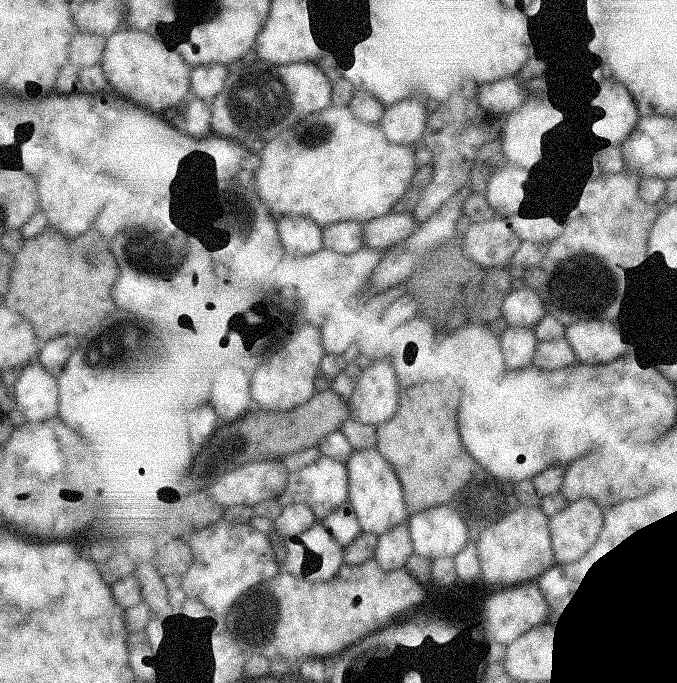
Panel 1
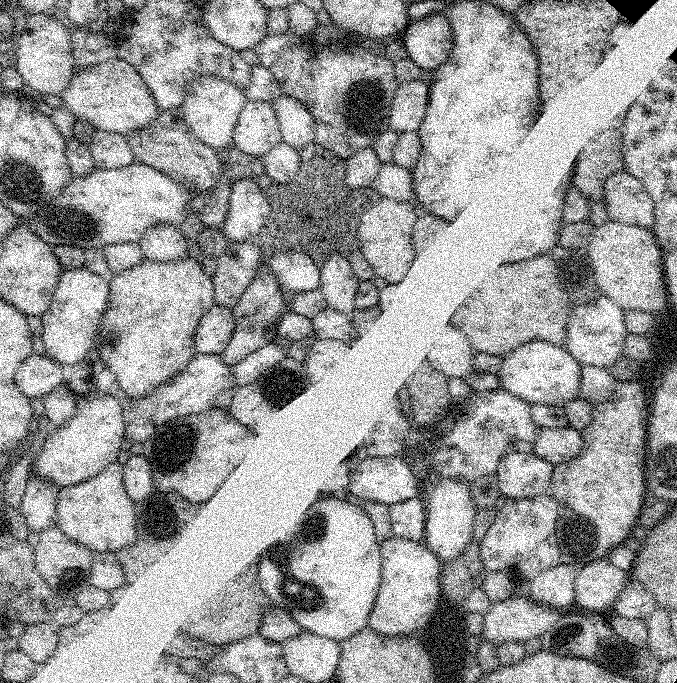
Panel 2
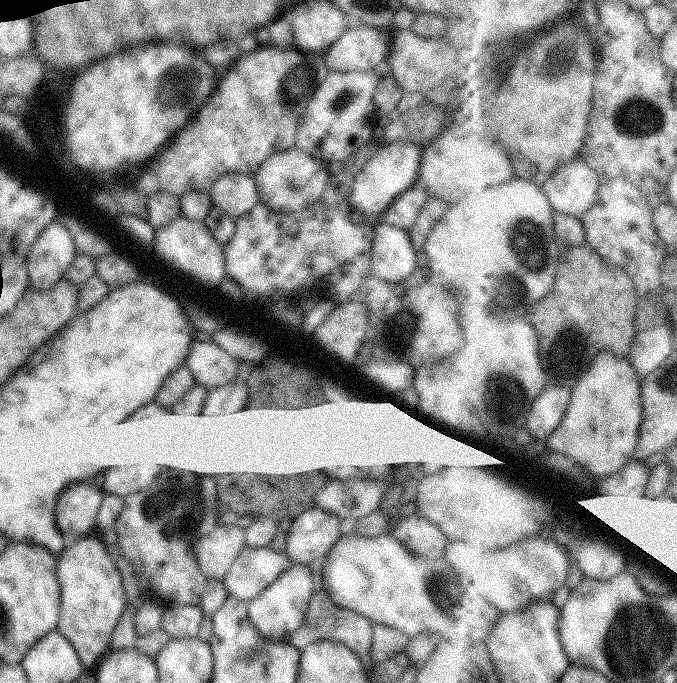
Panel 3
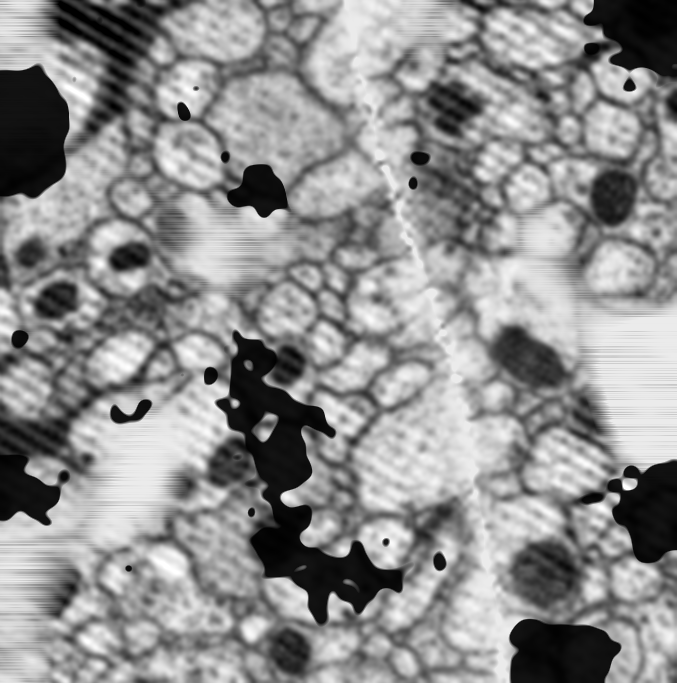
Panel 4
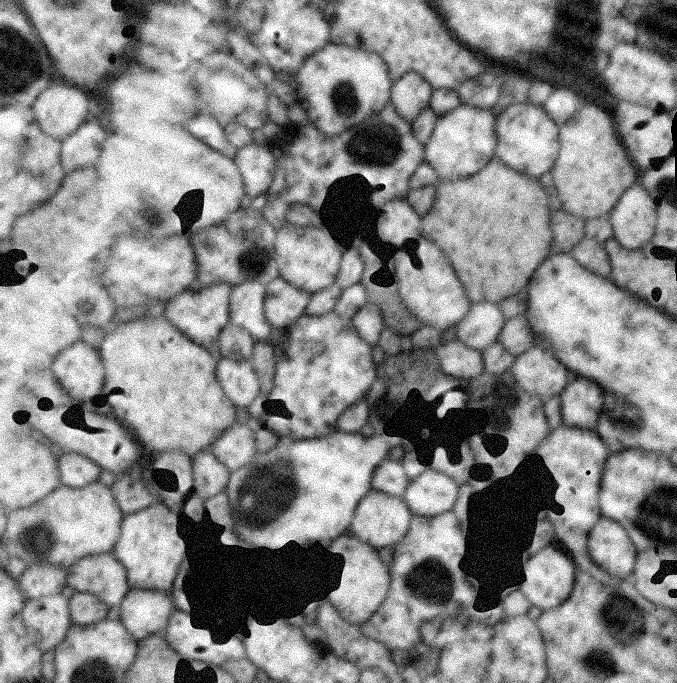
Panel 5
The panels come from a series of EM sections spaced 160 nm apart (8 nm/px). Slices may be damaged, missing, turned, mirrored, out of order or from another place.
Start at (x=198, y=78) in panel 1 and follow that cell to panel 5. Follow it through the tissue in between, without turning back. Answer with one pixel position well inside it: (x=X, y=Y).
(x=77, y=471)

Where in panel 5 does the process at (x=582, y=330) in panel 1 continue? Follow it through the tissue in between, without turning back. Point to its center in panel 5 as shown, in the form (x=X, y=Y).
(x=537, y=373)

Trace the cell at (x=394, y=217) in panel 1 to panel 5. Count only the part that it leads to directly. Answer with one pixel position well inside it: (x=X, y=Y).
(x=388, y=477)

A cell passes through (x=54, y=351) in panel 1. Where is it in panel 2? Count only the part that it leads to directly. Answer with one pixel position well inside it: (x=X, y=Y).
(x=278, y=623)

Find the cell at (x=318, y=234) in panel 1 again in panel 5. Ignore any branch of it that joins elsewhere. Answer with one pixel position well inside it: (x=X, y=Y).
(x=240, y=381)

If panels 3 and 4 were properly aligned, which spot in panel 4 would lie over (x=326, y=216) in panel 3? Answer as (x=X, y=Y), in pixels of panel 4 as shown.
(x=166, y=287)

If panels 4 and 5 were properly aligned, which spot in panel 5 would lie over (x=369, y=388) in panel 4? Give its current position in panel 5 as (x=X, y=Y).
(x=238, y=350)

